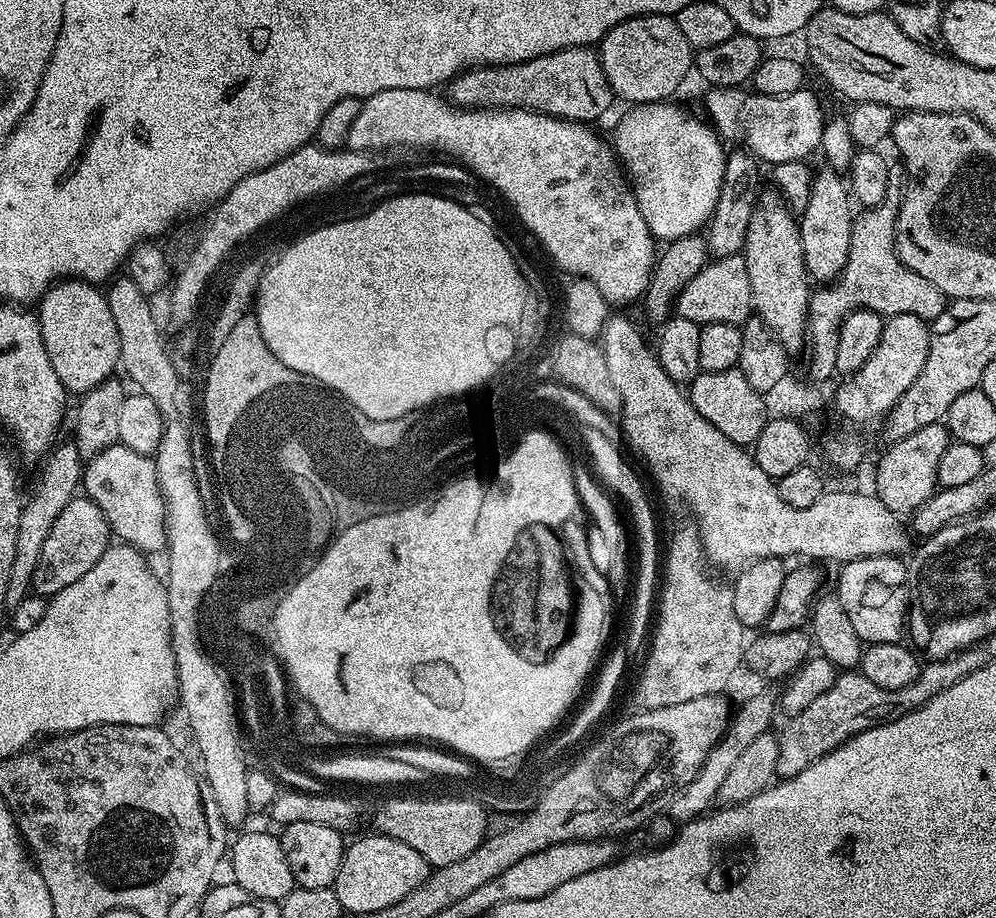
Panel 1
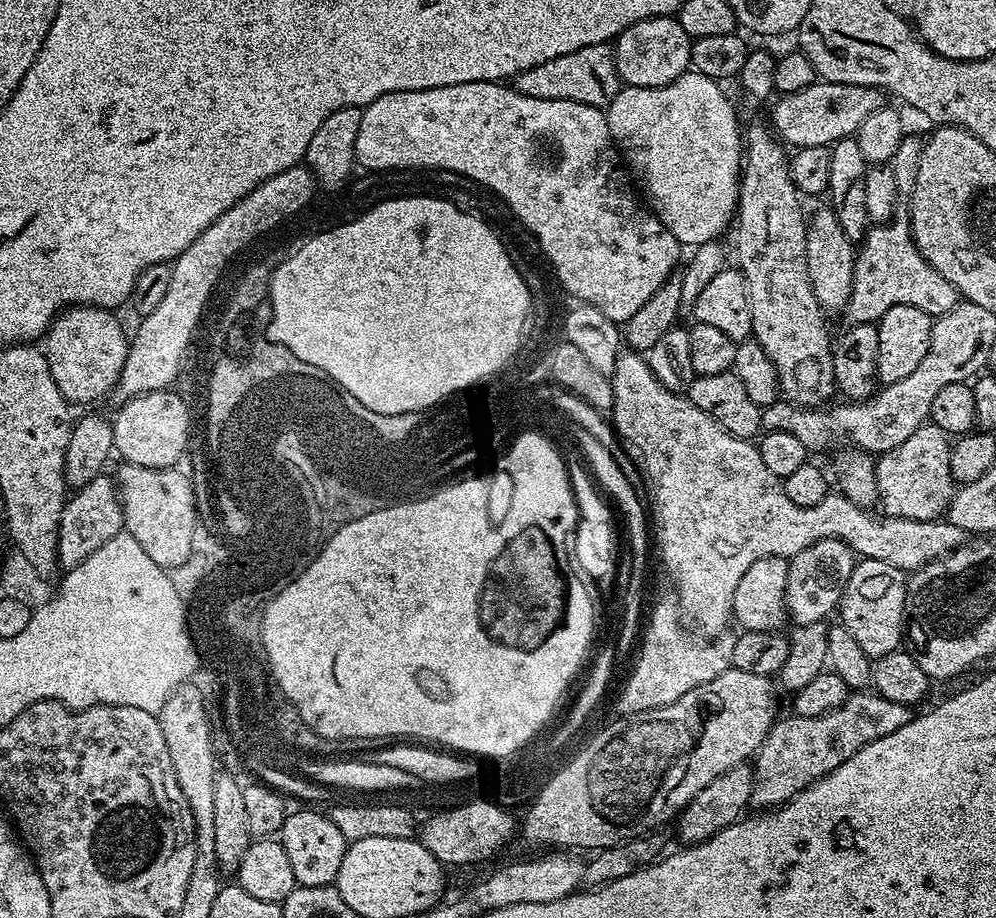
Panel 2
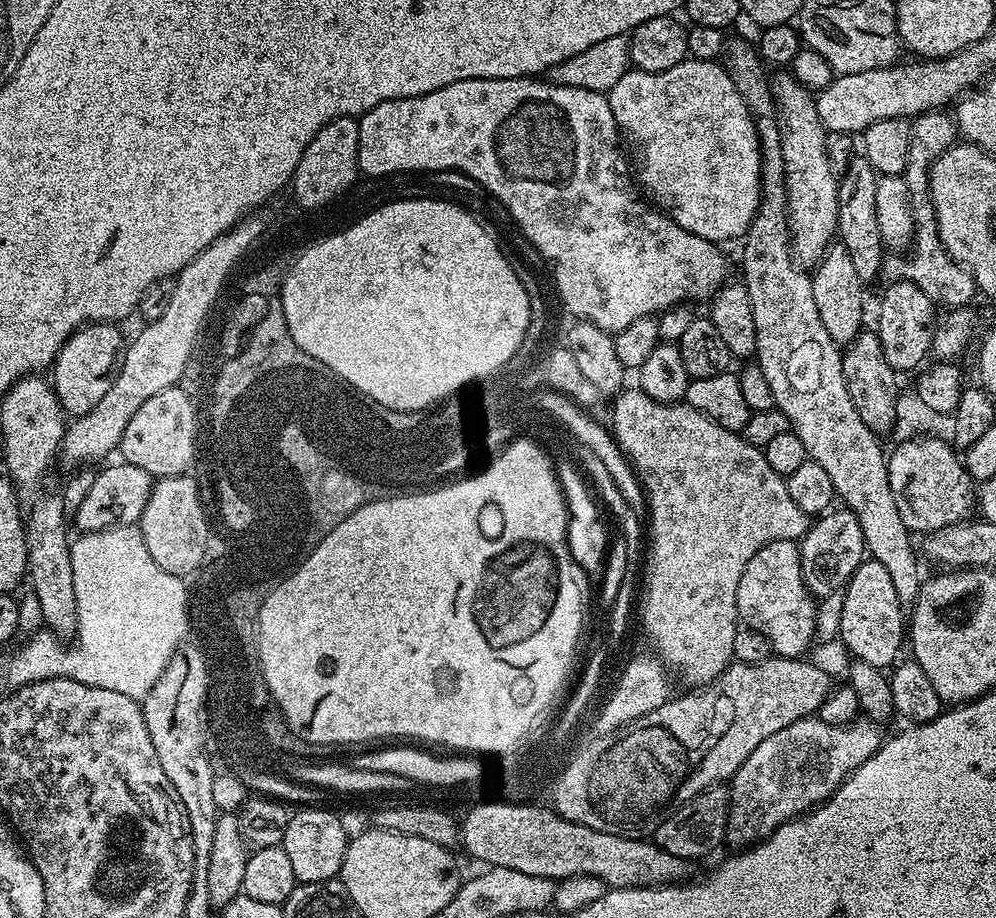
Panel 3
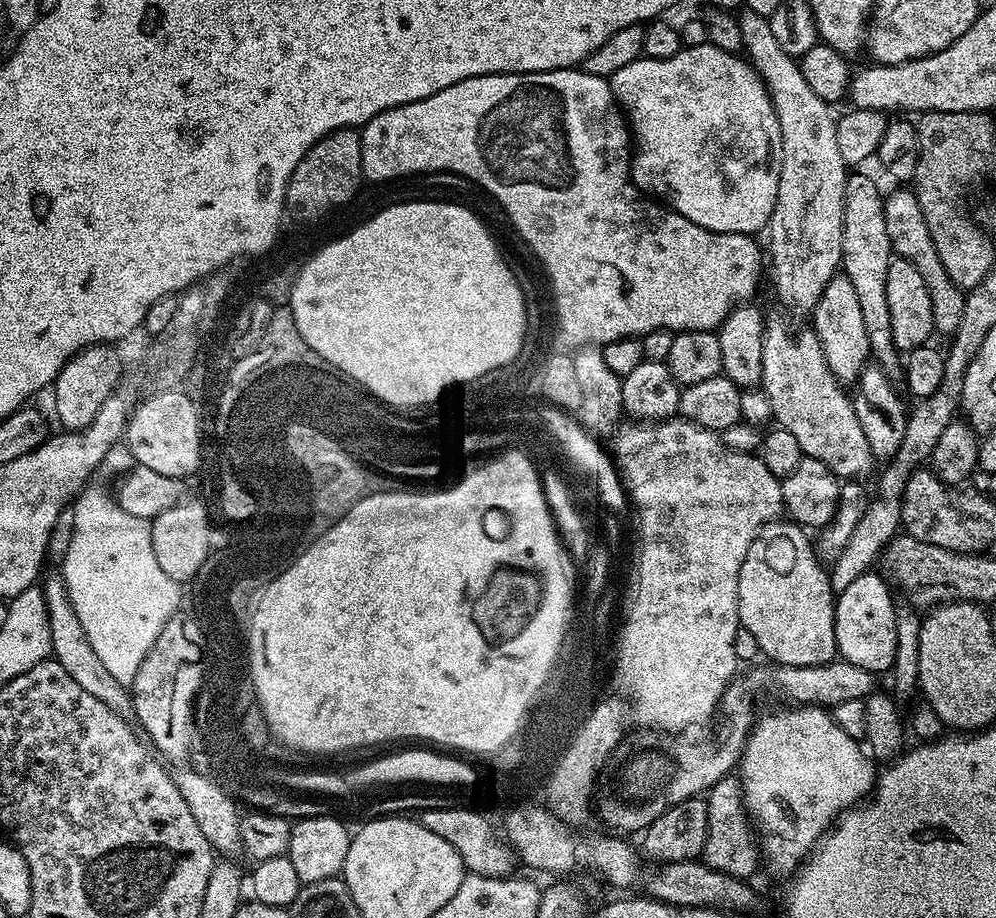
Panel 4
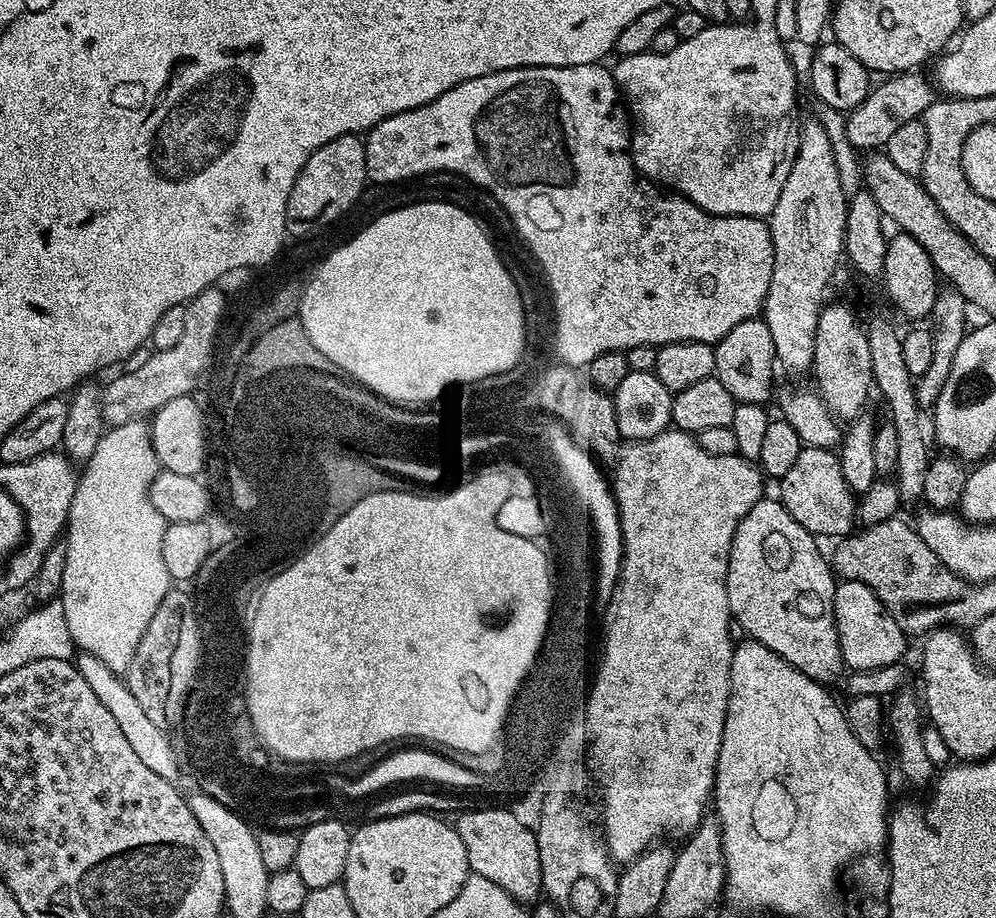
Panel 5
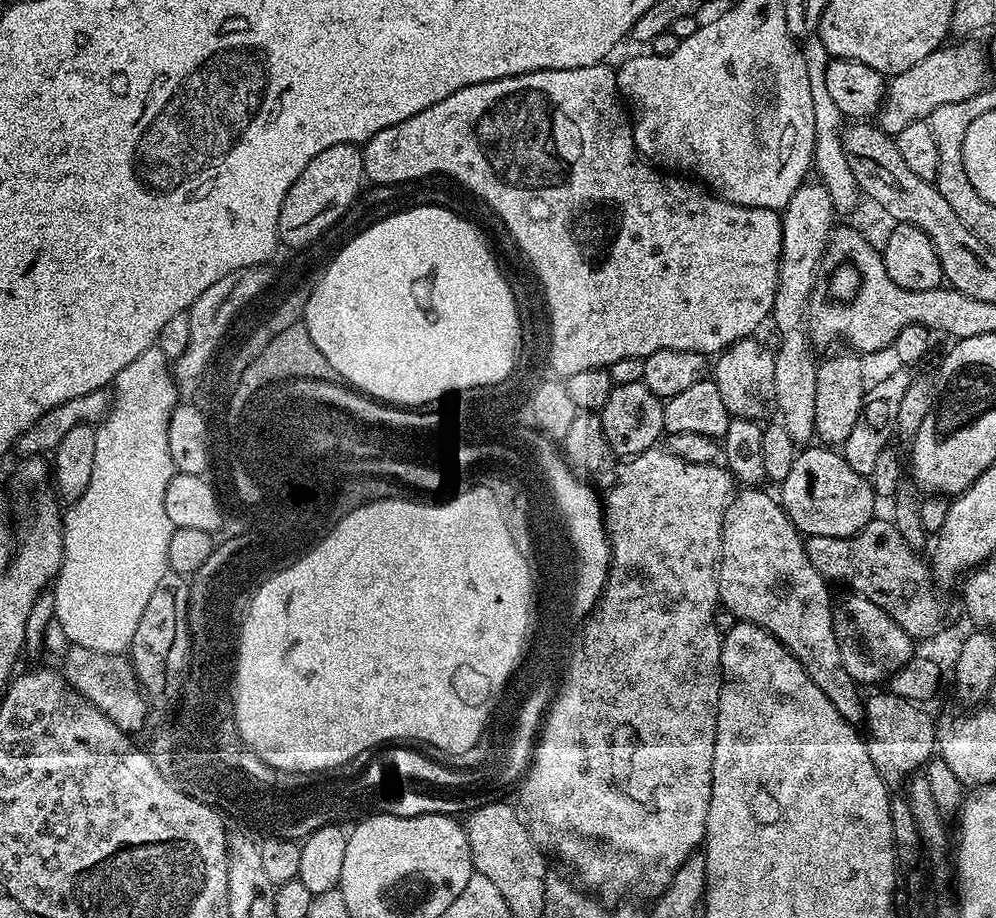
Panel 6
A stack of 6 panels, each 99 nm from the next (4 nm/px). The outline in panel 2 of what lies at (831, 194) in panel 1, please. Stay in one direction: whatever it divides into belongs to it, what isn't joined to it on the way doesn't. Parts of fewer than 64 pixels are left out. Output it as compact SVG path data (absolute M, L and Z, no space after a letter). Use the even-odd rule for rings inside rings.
M830 206L820 208L807 217L808 233L806 234L806 270L810 270L810 286L814 290L814 298L818 298L825 313L843 313L854 286L854 266L857 249L850 238L846 238L846 230Z

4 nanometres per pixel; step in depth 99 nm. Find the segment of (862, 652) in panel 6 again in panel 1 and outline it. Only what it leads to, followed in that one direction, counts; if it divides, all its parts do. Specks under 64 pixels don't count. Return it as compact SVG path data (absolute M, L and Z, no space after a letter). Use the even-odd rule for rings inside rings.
M871 556L852 560L840 571L838 595L842 606L846 606L854 630L865 645L878 642L901 643L906 636L908 618L908 566L898 556Z

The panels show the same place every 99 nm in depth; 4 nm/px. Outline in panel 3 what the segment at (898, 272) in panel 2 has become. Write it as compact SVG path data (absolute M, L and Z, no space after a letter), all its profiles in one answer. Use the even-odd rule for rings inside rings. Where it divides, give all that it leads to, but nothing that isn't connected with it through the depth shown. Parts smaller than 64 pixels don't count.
M943 111L926 112L911 121L910 156L906 158L906 170L903 178L906 187L910 189L910 206L914 210L916 223L916 239L910 245L912 260L908 260L900 268L900 276L905 281L930 298L932 303L944 310L960 310L972 299L977 299L978 289L967 268L957 264L948 256L948 251L942 246L940 235L936 229L936 211L930 198L928 185L928 170L946 149L952 147L958 140L958 129L951 115L943 116Z

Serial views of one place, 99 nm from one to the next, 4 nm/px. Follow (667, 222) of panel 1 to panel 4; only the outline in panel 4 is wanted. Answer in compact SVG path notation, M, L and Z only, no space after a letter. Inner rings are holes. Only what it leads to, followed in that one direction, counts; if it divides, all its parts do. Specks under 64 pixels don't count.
M705 43L692 47L681 47L674 58L658 58L649 60L641 58L630 62L630 66L622 66L610 78L612 93L620 105L627 123L630 125L631 135L634 137L634 151L630 156L632 169L632 183L649 198L655 198L659 203L669 207L672 211L682 214L682 218L690 218L694 226L702 226L711 232L722 234L760 234L769 227L769 220L778 197L779 168L782 162L782 133L779 130L778 114L771 102L768 88L763 78L755 71L743 55L727 52L718 46Z

